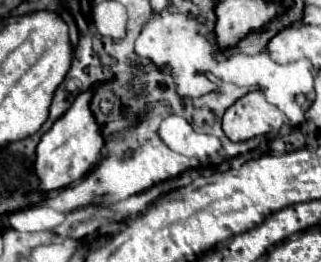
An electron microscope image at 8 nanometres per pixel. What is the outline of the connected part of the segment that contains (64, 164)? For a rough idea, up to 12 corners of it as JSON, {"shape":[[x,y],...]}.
{"shape":[[78,93],[42,135],[40,193],[72,185],[98,163],[104,135]]}

